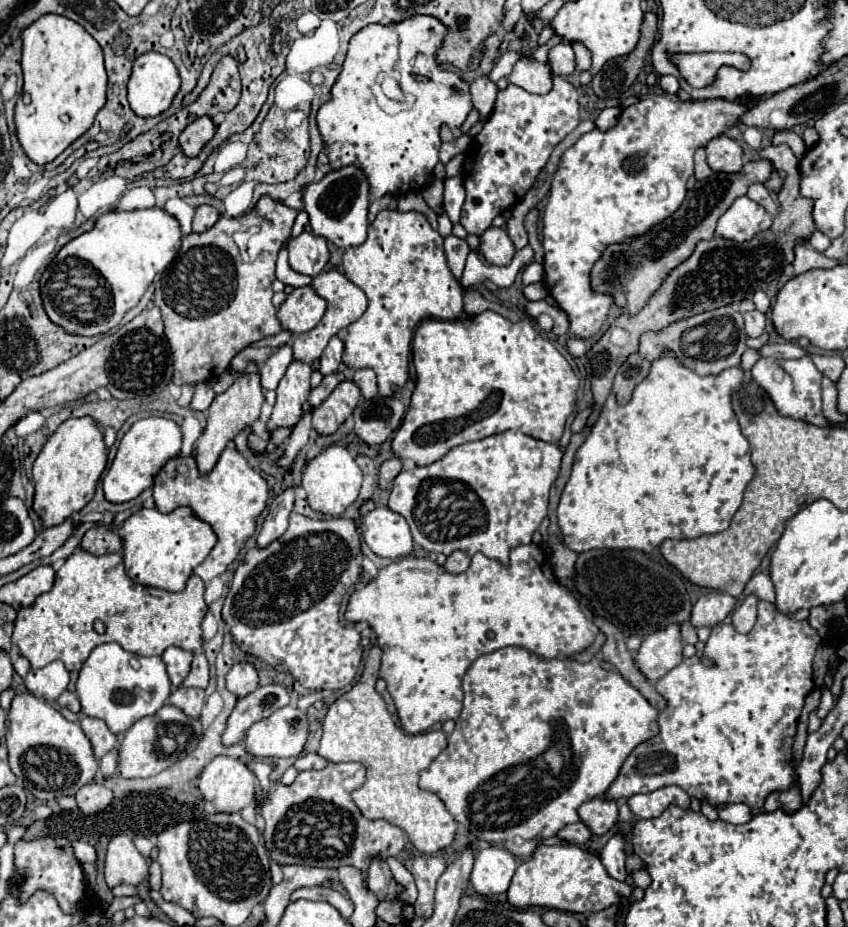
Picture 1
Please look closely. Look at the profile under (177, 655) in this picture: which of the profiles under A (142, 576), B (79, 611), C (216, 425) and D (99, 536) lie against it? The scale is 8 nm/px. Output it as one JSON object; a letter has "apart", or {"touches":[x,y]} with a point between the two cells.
{"A":"apart","B":{"touches":[179,647]},"C":"apart","D":"apart"}

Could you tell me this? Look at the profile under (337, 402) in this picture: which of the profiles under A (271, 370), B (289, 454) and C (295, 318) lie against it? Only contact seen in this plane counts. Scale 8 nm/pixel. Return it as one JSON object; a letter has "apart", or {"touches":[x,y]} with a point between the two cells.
{"A":"apart","B":{"touches":[311,420]},"C":"apart"}

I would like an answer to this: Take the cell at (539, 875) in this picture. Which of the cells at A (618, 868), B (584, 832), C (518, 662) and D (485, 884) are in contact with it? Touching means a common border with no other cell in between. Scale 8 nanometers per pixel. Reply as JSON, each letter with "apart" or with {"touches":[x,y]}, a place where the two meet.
{"A":{"touches":[607,872]},"B":{"touches":[575,844]},"C":{"touches":[533,852]},"D":{"touches":[512,878]}}

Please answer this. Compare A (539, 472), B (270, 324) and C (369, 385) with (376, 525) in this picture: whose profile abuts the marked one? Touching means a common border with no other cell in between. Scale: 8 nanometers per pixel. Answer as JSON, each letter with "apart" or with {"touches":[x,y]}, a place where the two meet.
{"A":{"touches":[406,522]},"B":"apart","C":"apart"}

